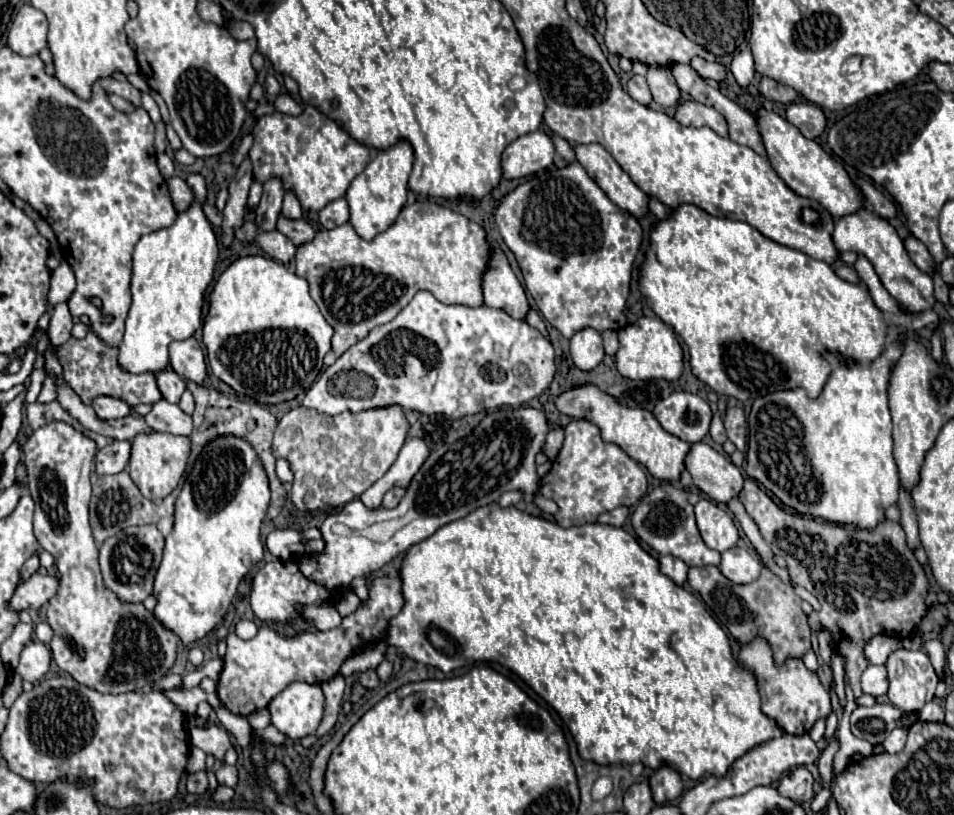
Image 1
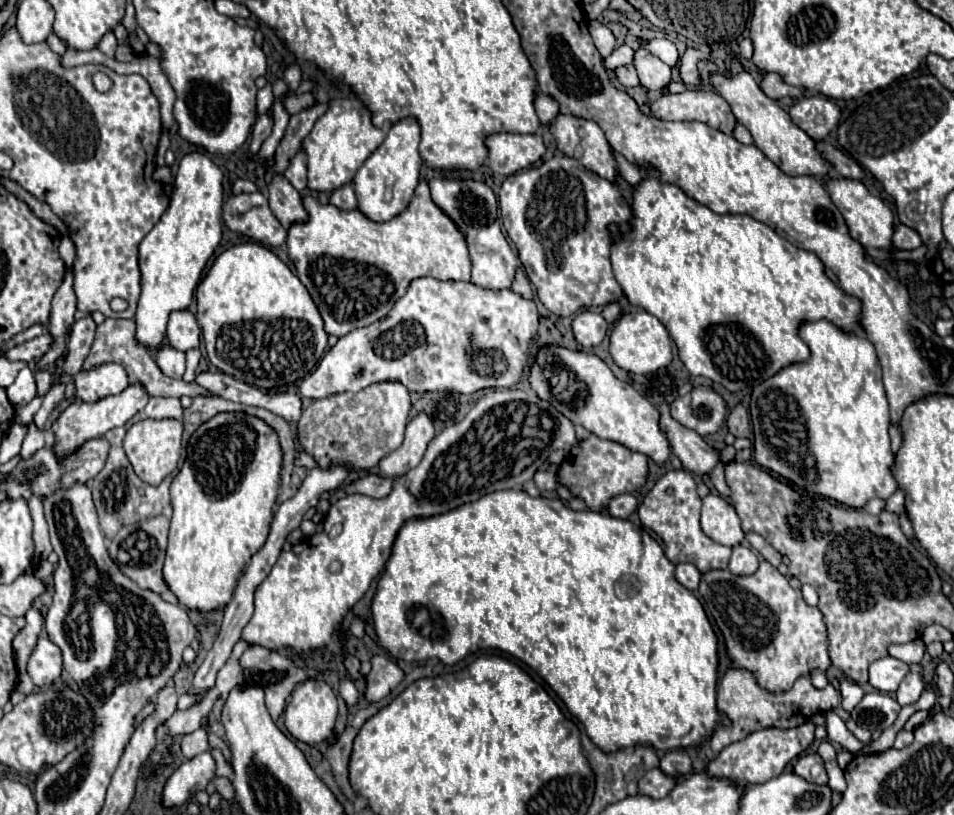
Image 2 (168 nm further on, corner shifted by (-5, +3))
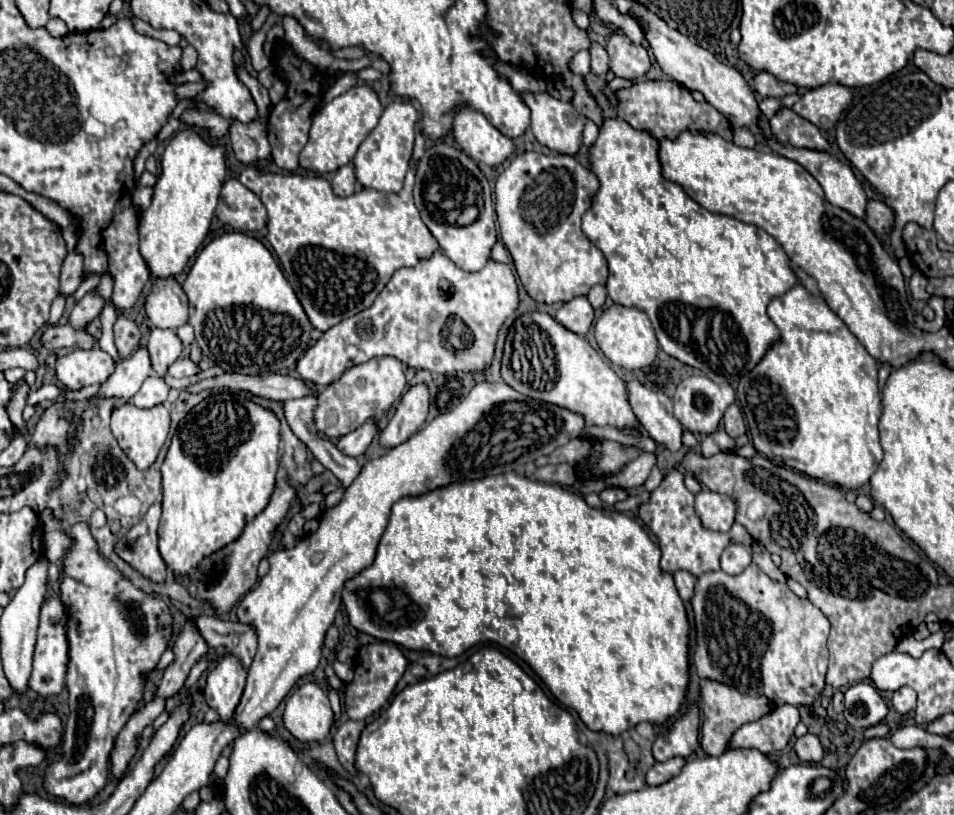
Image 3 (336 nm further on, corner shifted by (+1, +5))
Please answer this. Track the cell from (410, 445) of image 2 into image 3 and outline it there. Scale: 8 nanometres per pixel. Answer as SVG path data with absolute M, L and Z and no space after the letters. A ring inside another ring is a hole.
M425 384L411 386L389 420L389 424L381 430L381 444L385 448L393 448L413 436L419 426L425 422L429 412L429 390Z

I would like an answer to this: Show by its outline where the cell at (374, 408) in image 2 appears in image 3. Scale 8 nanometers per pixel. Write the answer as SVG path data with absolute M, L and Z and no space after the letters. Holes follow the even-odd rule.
M393 356L367 360L365 364L357 364L345 370L339 380L323 388L321 394L317 396L315 424L319 434L323 434L325 438L339 438L353 432L357 426L361 426L365 420L373 416L377 420L385 420L387 410L391 408L393 402L401 398L405 388L407 388L405 366Z

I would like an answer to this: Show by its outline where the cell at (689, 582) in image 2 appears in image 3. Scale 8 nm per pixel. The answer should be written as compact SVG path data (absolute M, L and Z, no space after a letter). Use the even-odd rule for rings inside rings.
M679 570L679 572L673 574L673 580L675 580L675 586L677 586L677 592L679 592L681 600L689 602L691 596L693 596L693 590L695 590L695 576Z

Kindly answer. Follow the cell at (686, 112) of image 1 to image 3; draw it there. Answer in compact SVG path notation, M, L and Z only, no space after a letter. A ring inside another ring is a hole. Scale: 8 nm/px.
M637 80L633 86L617 90L617 114L637 130L651 132L657 140L675 140L683 130L693 132L713 132L725 140L733 138L729 120L717 112L709 102L697 102L691 92L673 80Z

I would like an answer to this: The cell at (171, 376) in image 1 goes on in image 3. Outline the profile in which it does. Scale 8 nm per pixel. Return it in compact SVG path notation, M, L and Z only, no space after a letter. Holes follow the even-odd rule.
M153 328L149 342L147 342L147 348L151 354L153 370L161 378L165 376L167 366L173 364L183 352L183 344L181 344L179 336L175 334L175 330L169 330L169 328Z

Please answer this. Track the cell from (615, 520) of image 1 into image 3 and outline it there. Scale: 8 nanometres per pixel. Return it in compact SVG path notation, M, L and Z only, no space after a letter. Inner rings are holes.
M605 488L601 494L599 494L599 498L605 502L605 504L609 504L609 506L613 506L615 502L619 502L619 500L625 500L629 494L623 490L623 488Z

